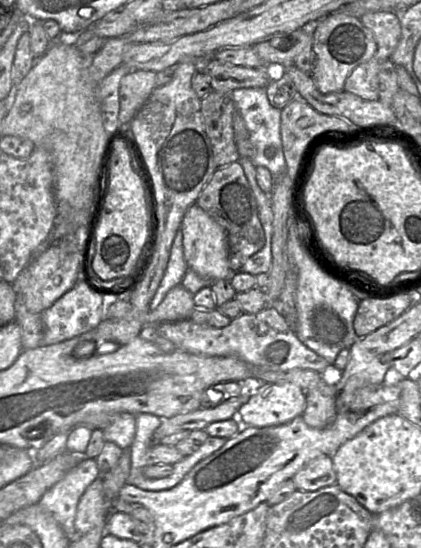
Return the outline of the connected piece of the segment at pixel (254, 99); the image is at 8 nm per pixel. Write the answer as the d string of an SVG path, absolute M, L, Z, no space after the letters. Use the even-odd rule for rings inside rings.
M238 88L230 92L230 95L234 102L235 110L242 116L245 122L245 126L249 132L249 140L257 149L256 155L253 158L249 158L251 159L252 164L255 167L266 167L269 169L273 177L284 175L286 173L286 161L280 135L279 112L275 111L268 105L266 88ZM268 146L275 147L275 155L272 158L267 158L265 155L265 149Z

